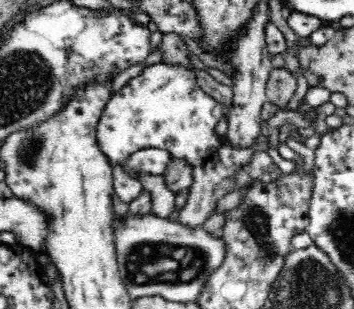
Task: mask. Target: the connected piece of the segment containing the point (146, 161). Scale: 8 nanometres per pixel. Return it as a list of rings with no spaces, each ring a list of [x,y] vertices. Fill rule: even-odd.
[[[147,147],[135,151],[124,163],[126,172],[136,176],[136,180],[143,174],[163,175],[168,162],[172,159],[171,153],[165,149]]]

